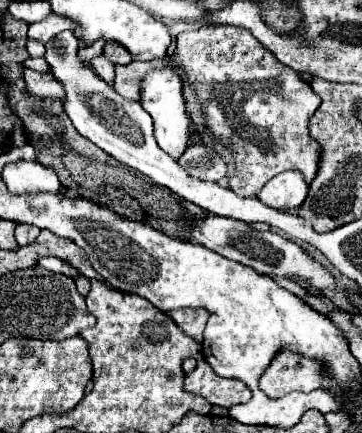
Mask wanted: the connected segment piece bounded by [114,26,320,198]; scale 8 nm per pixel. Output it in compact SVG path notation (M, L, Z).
M200 26L192 32L182 32L176 36L176 50L172 56L166 56L162 62L130 62L128 66L116 66L114 90L124 98L140 102L140 80L158 66L174 66L180 70L186 80L184 88L194 90L204 118L204 130L212 140L226 146L234 158L234 176L230 178L230 190L244 198L256 198L262 186L288 168L296 168L306 176L310 184L318 168L318 144L308 136L308 118L320 106L320 96L310 88L306 80L298 76L290 66L278 64L278 58L270 54L248 30L232 26Z

